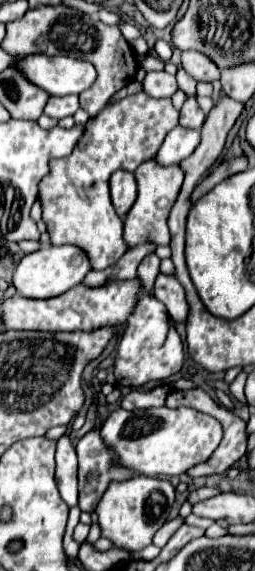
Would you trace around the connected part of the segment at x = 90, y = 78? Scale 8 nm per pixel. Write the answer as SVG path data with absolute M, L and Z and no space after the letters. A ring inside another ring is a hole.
M31 54L17 62L17 66L23 68L23 74L33 84L47 90L51 96L81 94L97 78L93 64L67 56L49 58L45 54Z

